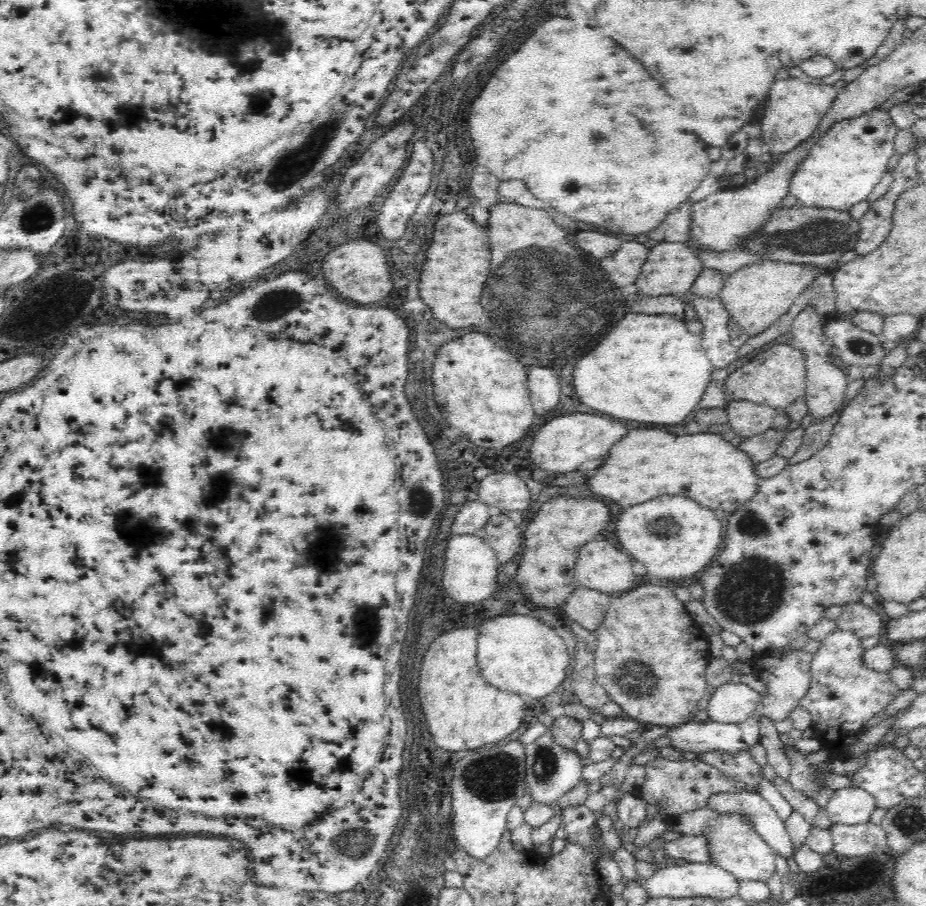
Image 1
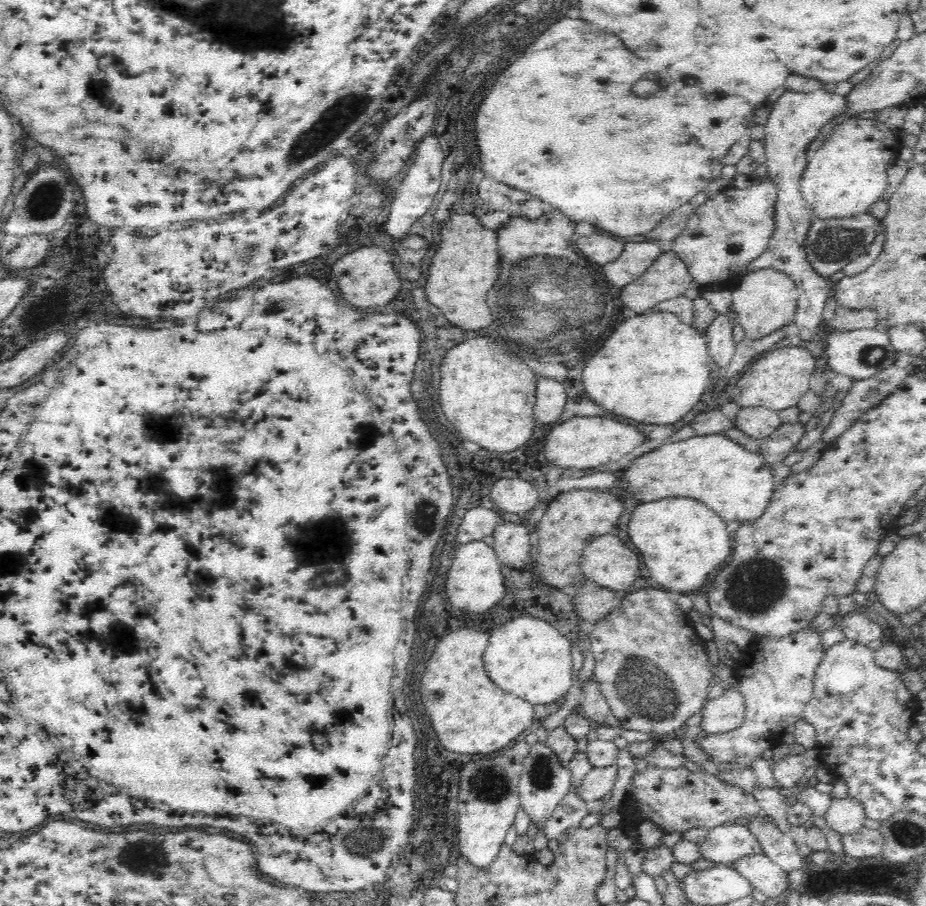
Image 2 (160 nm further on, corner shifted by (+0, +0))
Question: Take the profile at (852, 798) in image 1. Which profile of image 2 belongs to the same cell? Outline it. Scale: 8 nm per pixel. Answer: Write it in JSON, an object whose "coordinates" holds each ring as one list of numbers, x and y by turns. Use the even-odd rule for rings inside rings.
{"coordinates":[[847,796,833,799,828,812,823,817,826,826,844,837,861,830,865,820,865,810,859,802]]}

